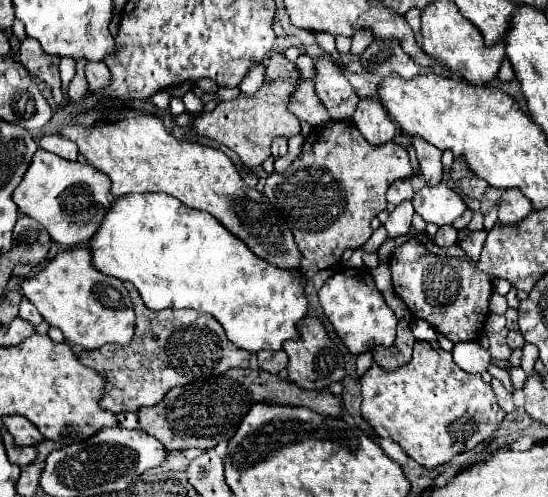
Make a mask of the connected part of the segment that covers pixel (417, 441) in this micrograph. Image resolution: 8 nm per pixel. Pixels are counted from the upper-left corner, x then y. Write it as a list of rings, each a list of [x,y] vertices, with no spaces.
[[[417,341],[409,365],[393,373],[373,363],[361,377],[361,387],[361,411],[375,433],[395,439],[411,459],[429,469],[451,461],[455,453],[473,449],[505,419],[493,387],[481,375],[459,369],[451,353],[435,351],[429,341]]]

